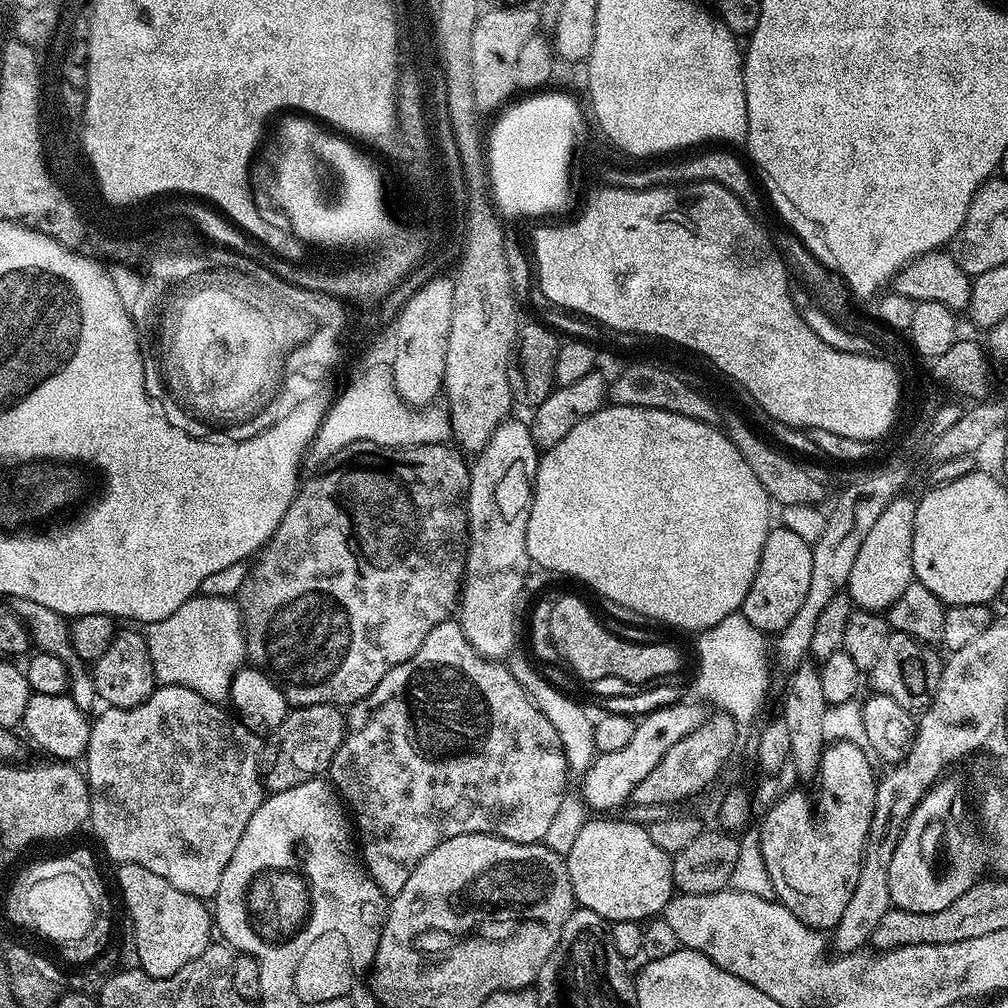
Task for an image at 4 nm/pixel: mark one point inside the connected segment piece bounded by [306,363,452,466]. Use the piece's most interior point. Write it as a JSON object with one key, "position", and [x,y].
{"position":[369,409]}

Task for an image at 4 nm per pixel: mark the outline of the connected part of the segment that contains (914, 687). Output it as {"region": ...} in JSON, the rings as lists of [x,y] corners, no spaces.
{"region":[[[892,632],[886,642],[886,650],[882,650],[882,655],[879,656],[878,662],[874,662],[872,667],[870,673],[870,679],[872,679],[871,691],[873,693],[881,692],[890,698],[894,698],[894,702],[898,702],[898,706],[902,706],[913,714],[927,708],[932,703],[934,694],[938,690],[938,682],[944,669],[942,656],[939,656],[935,652],[936,650],[935,647],[925,644],[924,641],[914,639],[913,636],[907,636],[901,632]]]}

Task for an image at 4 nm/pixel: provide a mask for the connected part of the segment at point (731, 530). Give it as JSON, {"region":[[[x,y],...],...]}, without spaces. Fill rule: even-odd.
{"region":[[[609,403],[590,414],[590,418],[578,422],[578,426],[574,426],[570,434],[562,438],[562,442],[540,456],[540,464],[536,467],[532,509],[528,512],[526,522],[526,550],[529,561],[541,569],[573,576],[589,584],[598,595],[613,600],[620,608],[629,608],[640,616],[649,616],[652,620],[661,620],[664,624],[673,624],[676,628],[685,628],[691,634],[696,634],[743,609],[750,582],[754,582],[754,574],[762,558],[762,546],[766,546],[766,538],[774,524],[772,508],[773,501],[768,499],[762,482],[754,478],[754,470],[746,466],[746,458],[742,458],[742,454],[719,427],[694,422],[694,418],[670,414],[666,410]]]}

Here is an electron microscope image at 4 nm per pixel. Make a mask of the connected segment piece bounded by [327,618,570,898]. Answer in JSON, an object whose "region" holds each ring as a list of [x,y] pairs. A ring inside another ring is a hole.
{"region":[[[452,618],[434,626],[434,630],[426,634],[426,642],[418,646],[418,654],[414,654],[414,658],[402,662],[402,666],[394,666],[390,674],[386,674],[386,678],[382,678],[382,682],[378,682],[378,686],[374,686],[370,694],[366,694],[366,698],[347,709],[344,737],[334,754],[327,775],[332,787],[354,817],[354,832],[358,837],[358,852],[363,866],[388,898],[396,896],[398,890],[406,886],[410,874],[414,874],[414,866],[418,866],[418,862],[422,862],[422,858],[426,858],[426,854],[430,854],[434,846],[446,842],[446,838],[458,838],[458,834],[490,834],[501,836],[510,842],[541,843],[558,806],[562,806],[562,798],[569,791],[570,779],[562,741],[558,739],[554,726],[550,726],[546,714],[542,714],[542,710],[538,710],[538,706],[530,702],[526,690],[518,686],[518,678],[514,678],[514,674],[510,674],[503,663],[489,660],[478,654],[474,646],[470,646],[459,623]]]}

